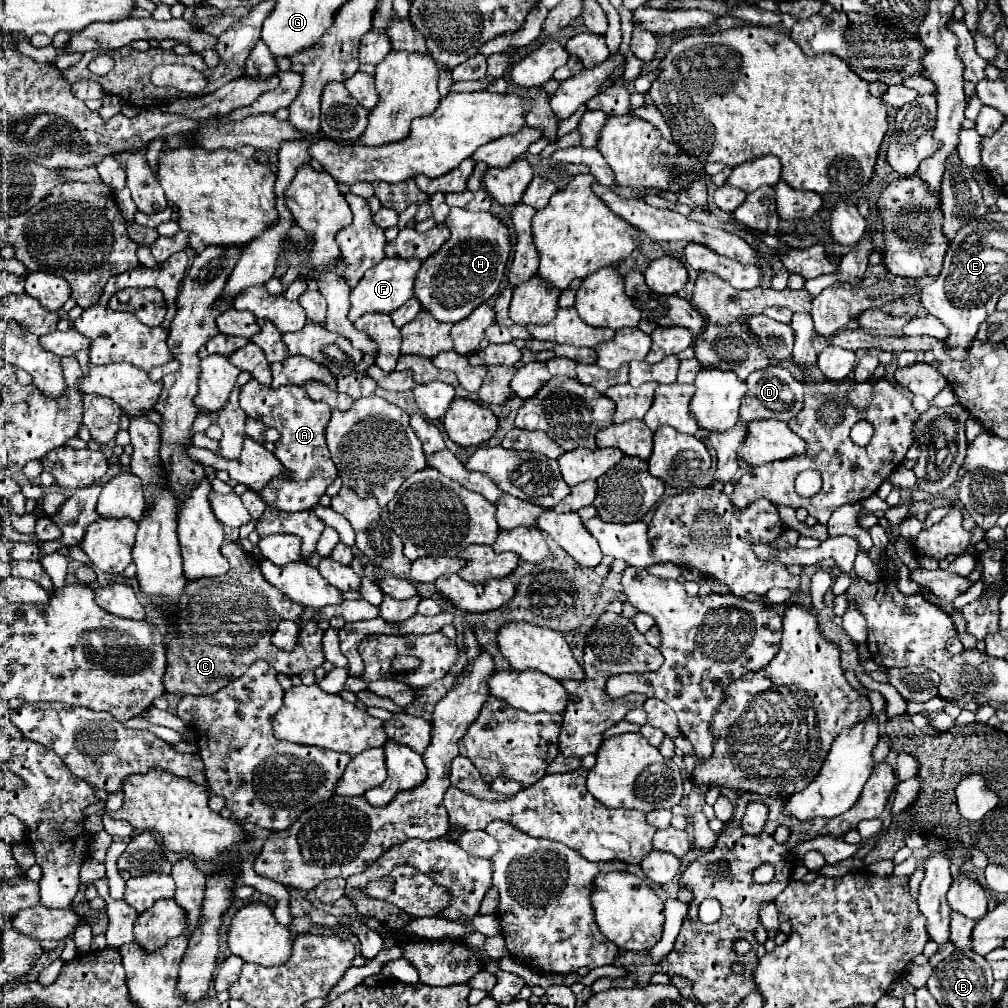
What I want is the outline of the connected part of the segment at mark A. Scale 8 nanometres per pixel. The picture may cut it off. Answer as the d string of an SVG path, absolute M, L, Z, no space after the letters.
M251 379L241 389L239 405L247 413L247 417L257 419L265 427L275 427L281 435L275 443L273 453L277 459L281 459L287 475L283 475L283 479L271 479L267 487L255 493L265 503L271 503L271 507L279 507L281 511L307 511L309 507L319 503L319 497L337 477L337 469L325 445L325 427L331 417L331 407L327 407L327 403L311 401L303 387L285 385L275 391L255 379Z

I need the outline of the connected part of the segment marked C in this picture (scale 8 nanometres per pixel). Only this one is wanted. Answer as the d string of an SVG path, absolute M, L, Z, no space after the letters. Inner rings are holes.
M235 541L223 545L223 557L229 561L229 571L223 577L211 577L211 579L197 579L197 581L187 581L187 587L183 591L183 599L179 599L179 639L171 639L169 647L167 647L167 673L163 677L165 681L165 689L169 693L181 693L181 695L209 695L215 693L215 687L225 687L229 681L235 681L239 675L243 675L247 671L247 667L255 661L267 661L271 663L279 673L285 675L293 675L293 673L301 673L305 669L315 669L323 663L323 649L321 649L321 637L323 631L319 629L319 623L331 617L343 617L345 621L353 623L353 621L367 621L367 619L375 619L379 617L379 609L367 601L345 601L341 605L329 605L317 611L317 615L311 621L303 621L303 605L293 603L291 599L287 599L285 595L281 595L275 587L271 587L261 571L259 571L259 561L247 553L245 549L241 549ZM283 619L291 619L295 623L299 623L301 633L309 633L309 639L301 639L299 647L295 647L295 651L279 651L273 643L271 643L271 635L275 633L275 627L283 621Z

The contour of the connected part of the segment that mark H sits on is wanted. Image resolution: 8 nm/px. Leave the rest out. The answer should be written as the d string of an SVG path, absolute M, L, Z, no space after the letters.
M455 207L447 217L447 227L451 237L437 253L423 261L417 273L415 297L421 309L431 313L437 321L459 323L497 293L509 259L511 241L507 227L491 213L473 213Z

